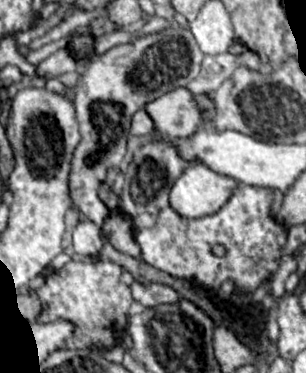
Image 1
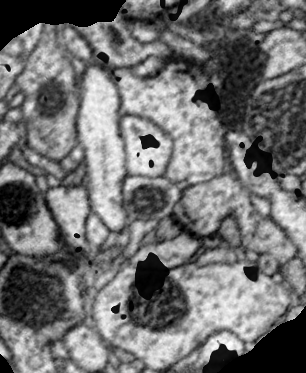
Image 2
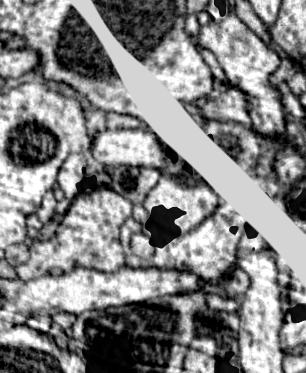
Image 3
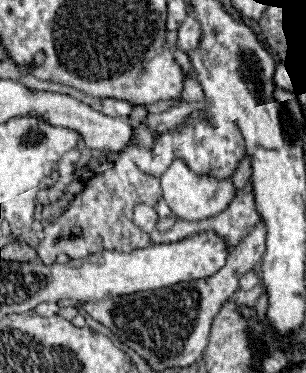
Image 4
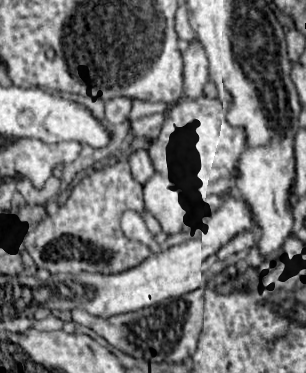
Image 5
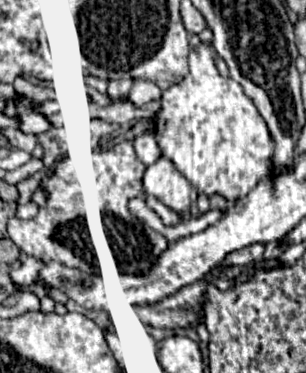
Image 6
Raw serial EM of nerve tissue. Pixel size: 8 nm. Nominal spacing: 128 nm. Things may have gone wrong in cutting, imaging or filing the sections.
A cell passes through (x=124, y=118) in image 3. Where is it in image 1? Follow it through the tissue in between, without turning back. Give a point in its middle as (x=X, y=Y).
(x=142, y=125)

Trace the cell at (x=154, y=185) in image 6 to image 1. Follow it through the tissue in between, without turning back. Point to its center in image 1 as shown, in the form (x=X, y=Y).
(x=199, y=193)

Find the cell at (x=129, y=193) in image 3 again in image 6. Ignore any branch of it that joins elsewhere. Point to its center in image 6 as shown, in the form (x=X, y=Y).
(x=145, y=145)

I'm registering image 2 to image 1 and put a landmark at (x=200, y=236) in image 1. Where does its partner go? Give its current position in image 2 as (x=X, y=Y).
(x=188, y=128)

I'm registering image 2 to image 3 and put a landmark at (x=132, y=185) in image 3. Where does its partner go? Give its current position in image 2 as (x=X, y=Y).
(x=147, y=201)

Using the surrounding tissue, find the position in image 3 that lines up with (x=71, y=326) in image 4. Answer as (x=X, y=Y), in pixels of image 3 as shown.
(x=53, y=337)

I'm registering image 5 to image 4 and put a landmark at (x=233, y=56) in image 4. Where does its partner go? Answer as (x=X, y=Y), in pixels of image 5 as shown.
(x=243, y=42)

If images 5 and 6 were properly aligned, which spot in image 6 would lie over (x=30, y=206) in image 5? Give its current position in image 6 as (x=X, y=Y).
(x=19, y=198)

